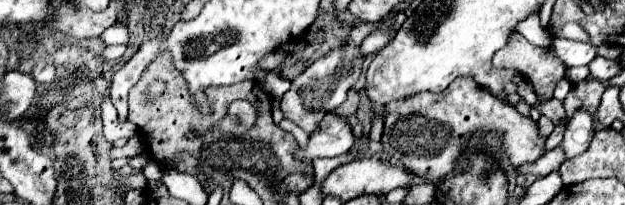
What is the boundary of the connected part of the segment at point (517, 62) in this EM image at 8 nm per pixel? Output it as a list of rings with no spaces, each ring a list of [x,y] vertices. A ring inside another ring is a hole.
[[[517,32],[509,38],[505,48],[497,50],[495,56],[493,56],[493,66],[495,68],[519,70],[523,76],[527,76],[533,82],[535,94],[545,98],[545,100],[553,98],[553,86],[561,78],[561,76],[557,76],[557,72],[547,70],[549,64],[551,64],[549,48],[533,46]],[[543,90],[547,94],[543,94]]]

